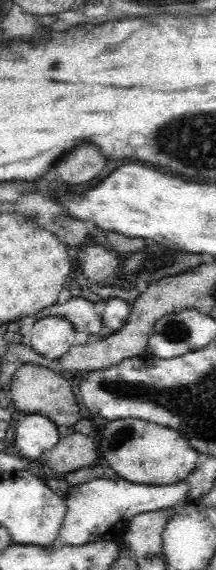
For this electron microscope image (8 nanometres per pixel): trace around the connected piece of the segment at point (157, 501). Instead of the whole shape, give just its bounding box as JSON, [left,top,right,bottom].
[58,475,189,546]

